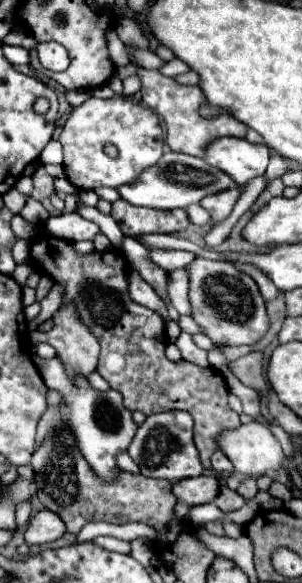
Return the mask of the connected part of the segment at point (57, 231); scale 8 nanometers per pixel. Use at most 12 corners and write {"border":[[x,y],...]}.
{"border":[[73,214],[47,220],[45,234],[77,242],[93,240],[97,224]]}

